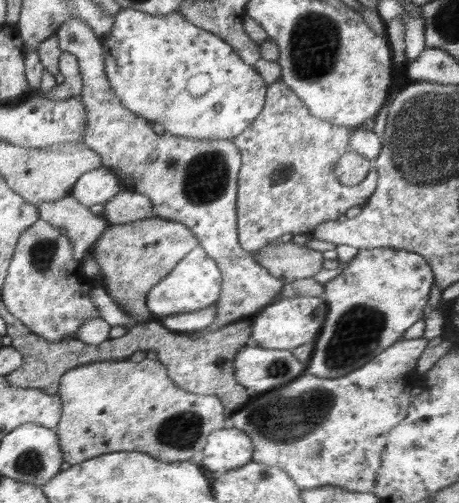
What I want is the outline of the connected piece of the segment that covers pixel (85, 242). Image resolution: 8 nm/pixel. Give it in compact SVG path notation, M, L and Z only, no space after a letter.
M71 195L53 202L39 203L36 207L39 219L67 230L66 235L72 244L72 257L77 262L87 256L96 238L111 225L101 214L95 215Z

